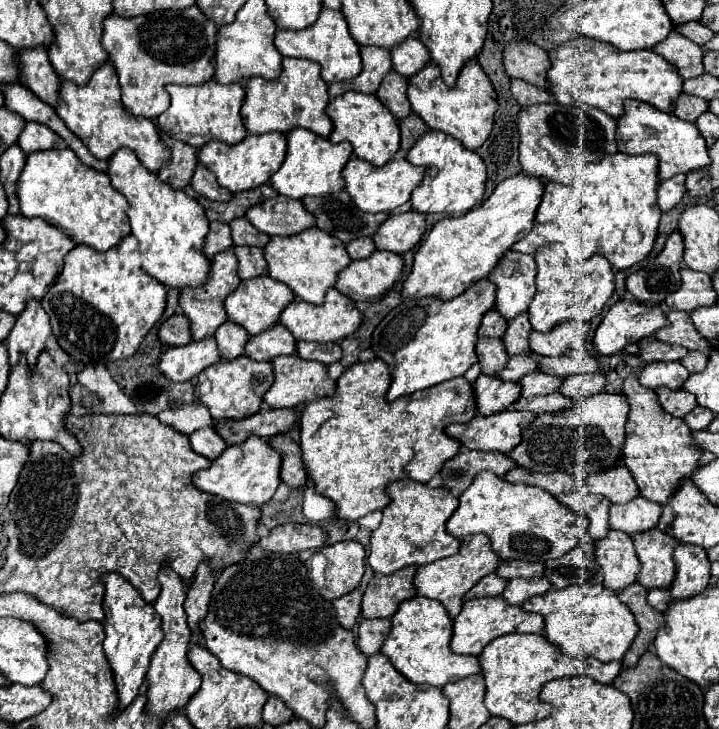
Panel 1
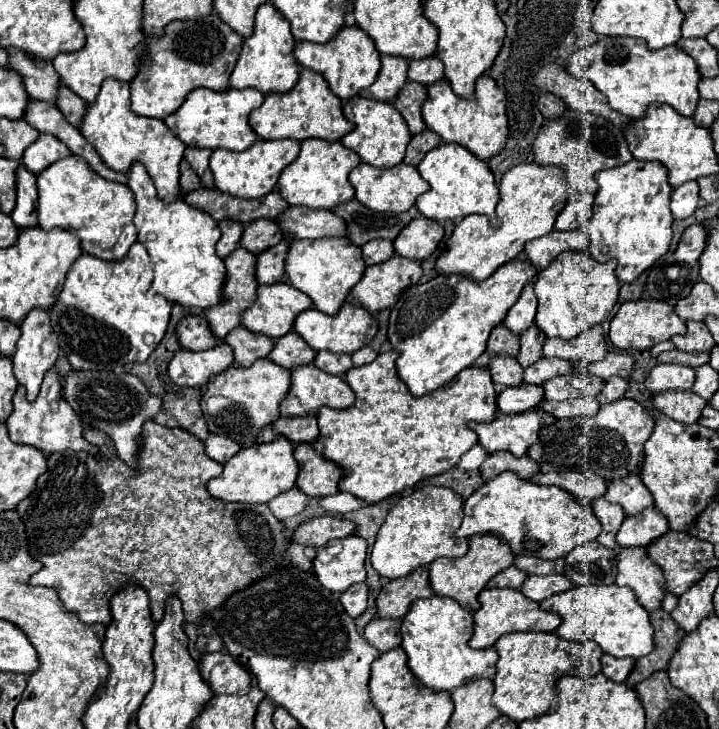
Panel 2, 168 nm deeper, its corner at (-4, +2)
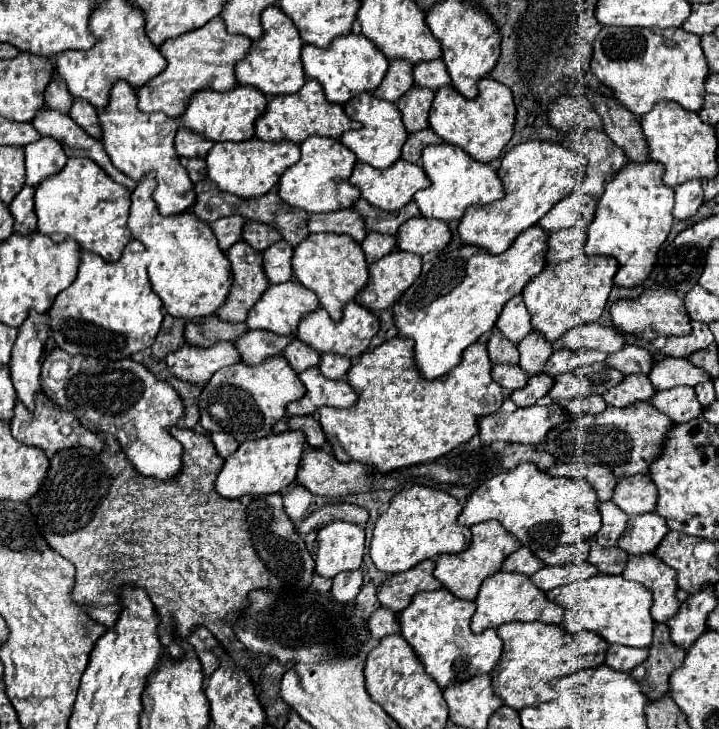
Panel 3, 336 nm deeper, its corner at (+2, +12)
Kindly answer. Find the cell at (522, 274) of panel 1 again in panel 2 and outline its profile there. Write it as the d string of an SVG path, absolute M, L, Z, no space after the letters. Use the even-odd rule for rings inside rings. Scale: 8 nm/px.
M531 280L519 300L513 304L513 308L507 312L503 324L513 332L513 334L521 334L521 330L525 330L525 326L531 326L533 324L533 318L535 318L535 310L537 310L537 298L535 298L535 292L533 292L533 286L535 286L535 280Z

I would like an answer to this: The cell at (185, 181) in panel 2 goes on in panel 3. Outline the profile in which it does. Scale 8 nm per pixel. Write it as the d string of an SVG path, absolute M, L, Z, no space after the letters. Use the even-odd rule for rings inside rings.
M181 158L181 164L187 168L193 182L201 182L207 178L207 166L203 158Z

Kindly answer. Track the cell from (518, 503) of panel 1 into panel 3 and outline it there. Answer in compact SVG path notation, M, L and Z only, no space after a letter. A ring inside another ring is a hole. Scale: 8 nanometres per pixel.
M529 462L489 478L467 498L467 504L459 514L459 524L473 526L487 520L499 520L505 530L511 530L511 534L533 552L589 540L601 528L597 492L587 480L553 478Z

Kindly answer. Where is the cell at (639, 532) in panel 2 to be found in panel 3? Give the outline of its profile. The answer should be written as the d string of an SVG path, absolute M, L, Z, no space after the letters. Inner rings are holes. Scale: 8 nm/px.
M651 512L647 516L635 516L627 524L627 532L619 538L619 548L633 556L653 554L667 532L669 528L659 514Z

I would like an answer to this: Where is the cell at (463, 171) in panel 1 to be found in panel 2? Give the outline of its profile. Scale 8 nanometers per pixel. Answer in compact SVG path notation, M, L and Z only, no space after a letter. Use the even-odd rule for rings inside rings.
M439 144L437 148L429 150L417 170L423 174L423 178L429 182L429 192L421 194L417 198L417 208L423 216L445 222L445 220L457 220L471 214L495 214L495 206L499 202L499 190L495 186L495 178L487 166L487 162L479 160L469 152L467 148L459 144Z

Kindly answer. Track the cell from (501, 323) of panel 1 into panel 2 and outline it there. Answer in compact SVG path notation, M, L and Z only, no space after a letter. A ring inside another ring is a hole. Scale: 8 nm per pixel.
M503 324L493 328L489 342L487 342L487 352L493 354L507 354L507 356L517 356L519 350L519 336L507 330Z

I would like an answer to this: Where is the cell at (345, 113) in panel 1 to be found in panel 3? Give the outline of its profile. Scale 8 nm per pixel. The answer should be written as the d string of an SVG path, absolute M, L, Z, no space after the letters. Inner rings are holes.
M359 94L345 104L345 114L351 120L357 120L363 124L359 130L349 130L341 136L341 142L347 148L351 148L351 152L357 156L359 162L367 162L367 164L383 170L383 168L389 168L393 162L399 160L401 146L407 140L407 130L401 122L399 108L395 104L391 104L387 100L379 100L371 94Z

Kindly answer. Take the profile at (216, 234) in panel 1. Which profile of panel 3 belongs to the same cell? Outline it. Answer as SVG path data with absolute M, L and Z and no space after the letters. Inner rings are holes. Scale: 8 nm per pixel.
M243 216L219 218L217 222L211 224L211 230L215 232L215 238L217 238L217 242L219 242L219 248L221 248L223 252L227 252L235 242L241 240L243 224L245 224L245 218L243 218Z

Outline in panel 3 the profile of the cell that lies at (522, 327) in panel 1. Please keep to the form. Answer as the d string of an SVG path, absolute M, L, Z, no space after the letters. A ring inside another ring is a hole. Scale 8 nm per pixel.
M531 332L527 336L527 340L523 340L517 346L521 360L519 360L519 368L527 374L527 376L537 376L543 372L543 364L549 360L549 356L553 354L553 346L551 342L543 340L543 336L539 336L539 332Z

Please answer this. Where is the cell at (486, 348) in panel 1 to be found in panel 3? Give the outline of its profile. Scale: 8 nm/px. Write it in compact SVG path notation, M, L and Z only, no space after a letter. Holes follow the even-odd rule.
M495 364L491 376L495 378L495 382L499 382L505 390L515 392L519 388L527 386L527 374L519 368L519 366L511 366L511 364Z

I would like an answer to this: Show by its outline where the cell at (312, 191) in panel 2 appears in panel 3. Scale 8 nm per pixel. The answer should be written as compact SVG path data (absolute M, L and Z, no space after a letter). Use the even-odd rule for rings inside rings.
M311 136L301 144L301 160L293 164L279 180L279 196L289 206L307 210L307 212L335 212L351 208L361 192L349 184L357 158L335 138Z

